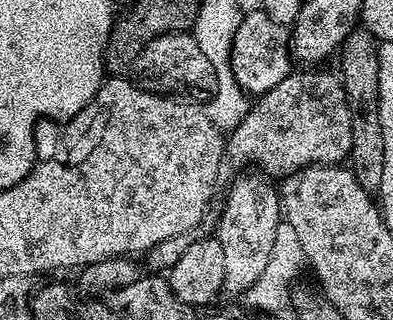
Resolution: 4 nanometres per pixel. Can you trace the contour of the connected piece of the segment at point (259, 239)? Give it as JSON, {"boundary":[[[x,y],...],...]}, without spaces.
{"boundary":[[[250,170],[230,188],[230,197],[222,208],[216,235],[224,246],[224,280],[222,287],[228,293],[243,294],[260,277],[276,237],[280,219],[280,192],[275,181],[261,170]]]}

